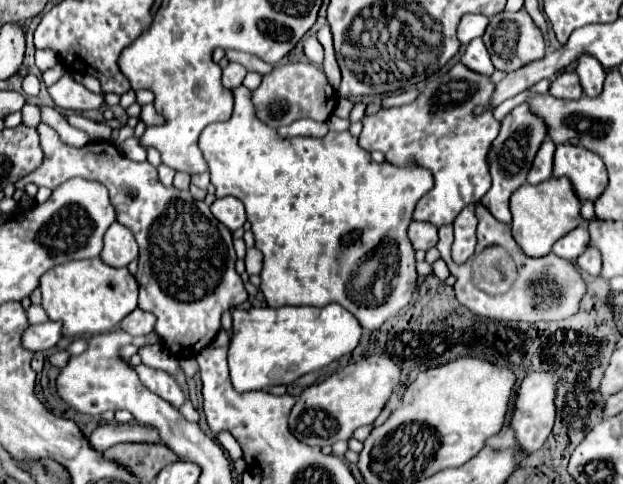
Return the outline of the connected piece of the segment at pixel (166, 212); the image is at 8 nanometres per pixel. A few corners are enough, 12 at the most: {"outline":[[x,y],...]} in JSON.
{"outline":[[112,142],[64,144],[18,180],[102,182],[140,246],[138,308],[178,358],[248,300],[232,232]]}

